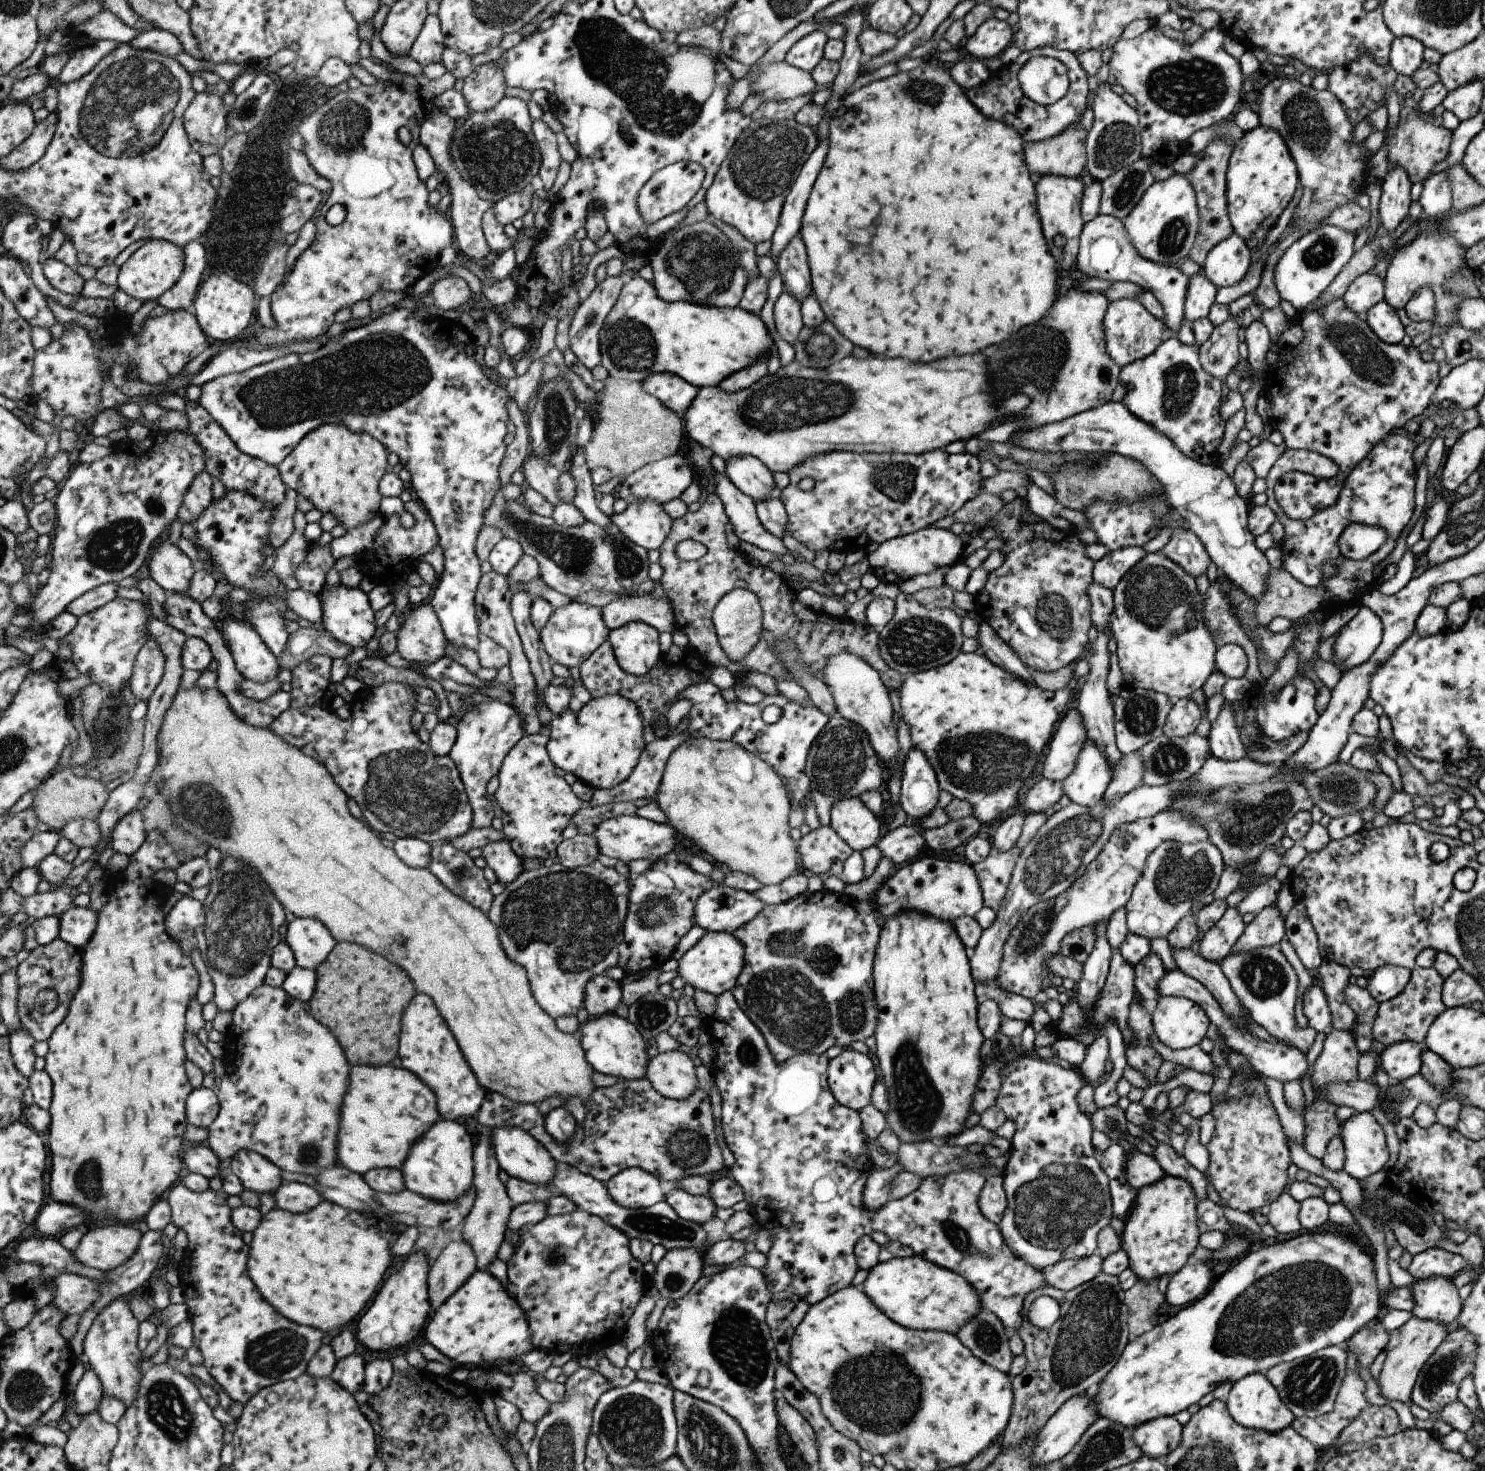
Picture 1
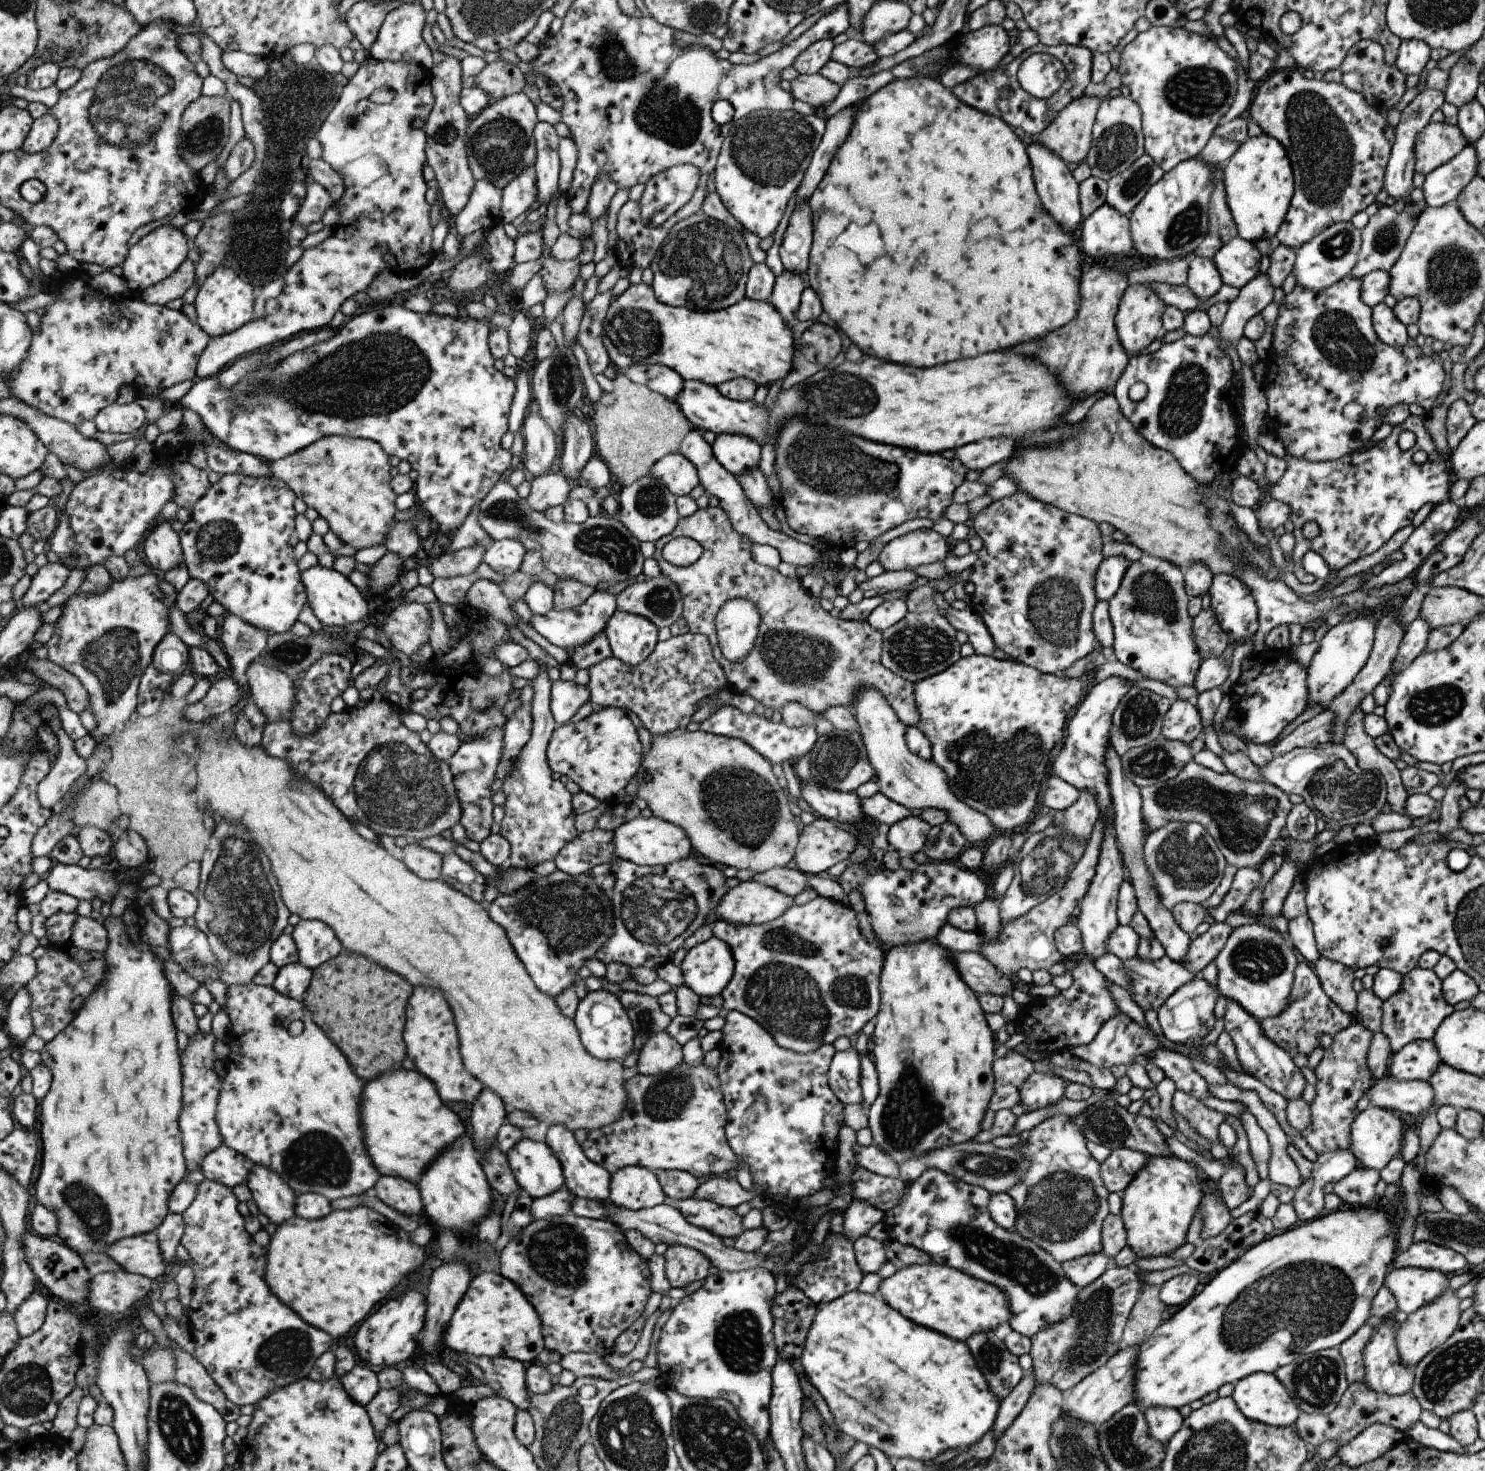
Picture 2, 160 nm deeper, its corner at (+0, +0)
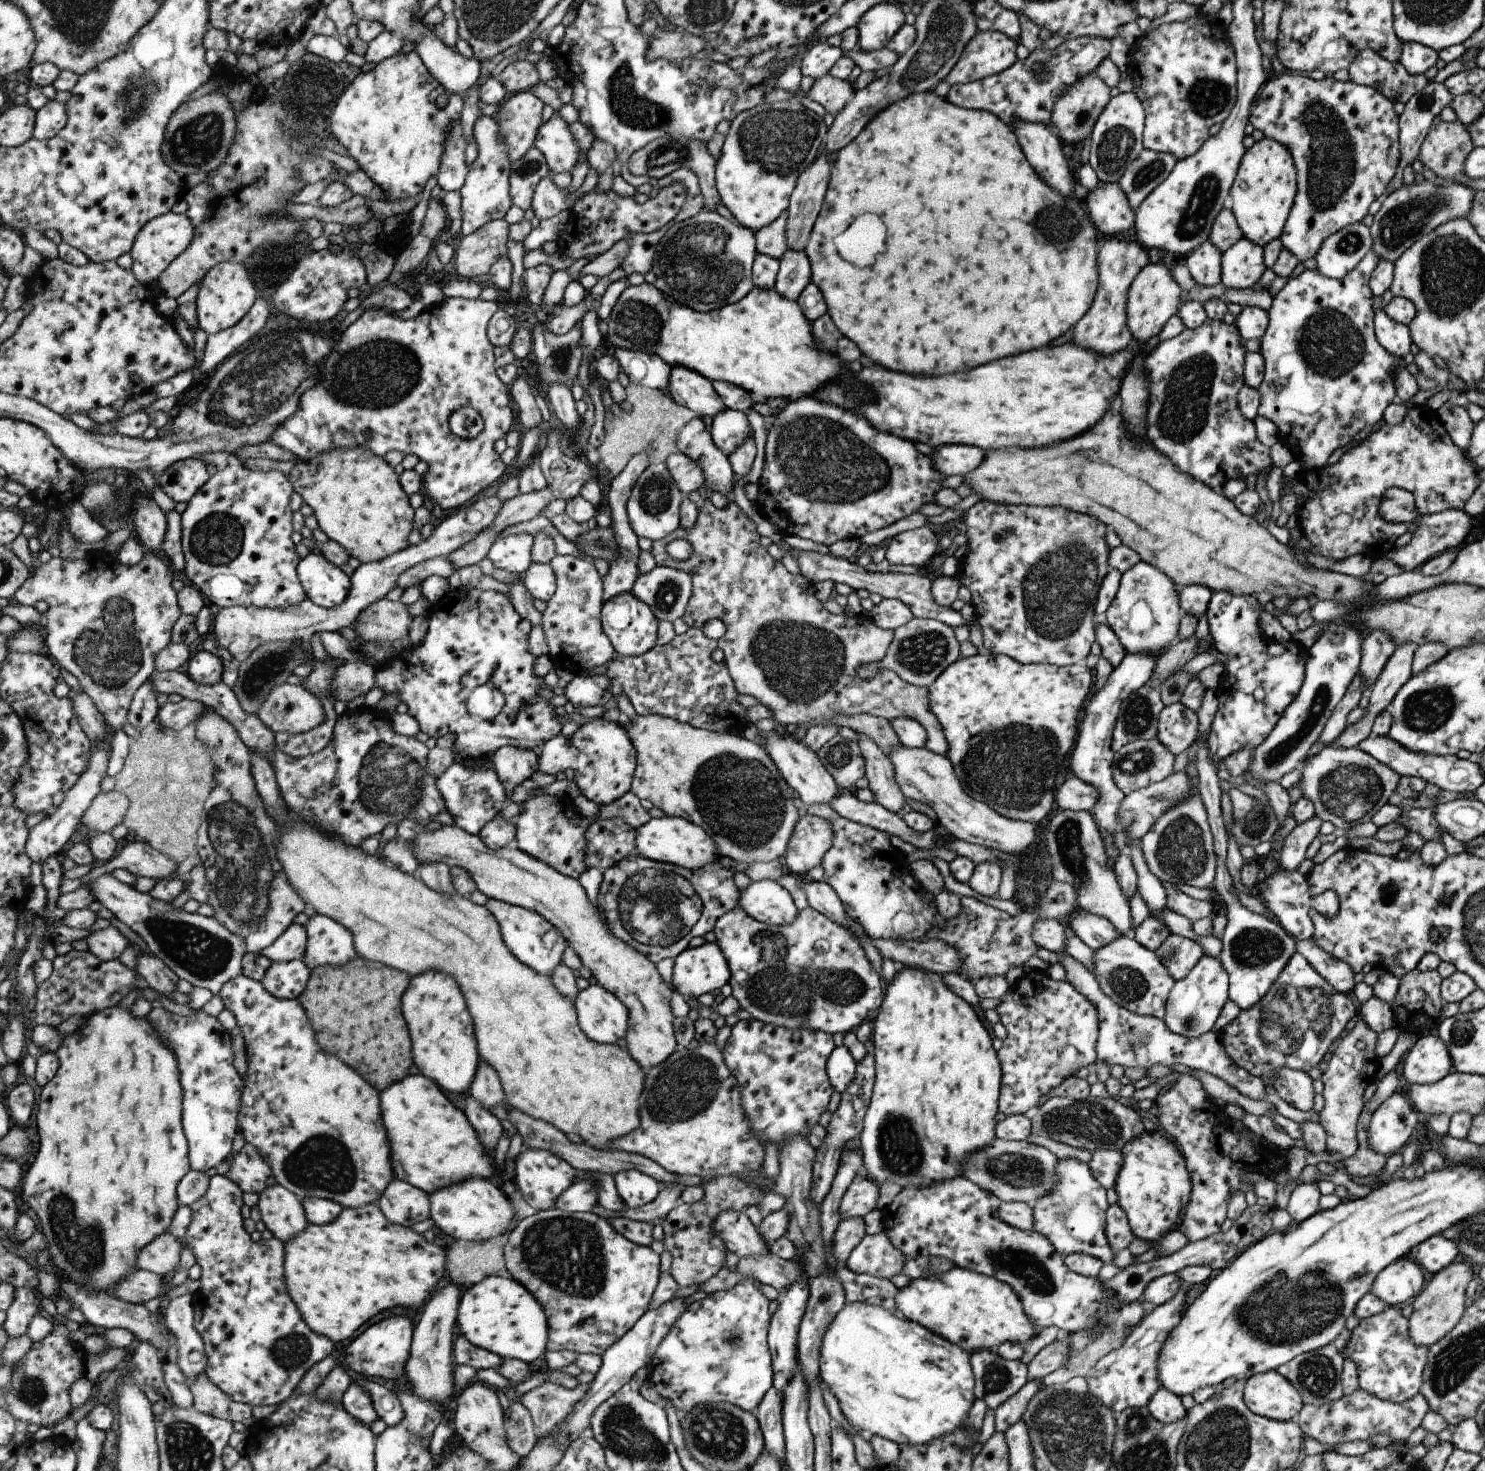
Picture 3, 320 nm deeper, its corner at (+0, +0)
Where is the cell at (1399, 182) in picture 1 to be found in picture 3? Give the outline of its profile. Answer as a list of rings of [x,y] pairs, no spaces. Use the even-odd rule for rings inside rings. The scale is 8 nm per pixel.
[[[1429,82],[1420,92],[1413,94],[1404,105],[1403,112],[1398,116],[1398,144],[1399,161],[1403,160],[1406,165],[1411,165],[1418,158],[1418,151],[1433,124],[1433,118],[1451,103],[1452,97],[1442,83]]]

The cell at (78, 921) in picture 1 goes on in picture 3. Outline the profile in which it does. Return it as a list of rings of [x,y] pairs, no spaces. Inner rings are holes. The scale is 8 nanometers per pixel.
[[[115,927],[91,930],[86,938],[89,951],[100,960],[111,961],[121,958],[129,944],[127,938]]]

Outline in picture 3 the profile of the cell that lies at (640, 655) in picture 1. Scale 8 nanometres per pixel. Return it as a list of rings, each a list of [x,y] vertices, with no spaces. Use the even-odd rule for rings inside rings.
[[[631,592],[617,594],[615,598],[607,600],[602,609],[602,626],[605,636],[607,636],[618,658],[641,656],[641,654],[645,654],[645,652],[654,648],[657,638],[657,622],[653,611],[647,607],[647,604],[643,604],[641,600],[637,600]]]

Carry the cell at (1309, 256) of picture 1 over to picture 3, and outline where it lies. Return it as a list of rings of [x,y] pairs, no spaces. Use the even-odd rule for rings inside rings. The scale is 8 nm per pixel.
[[[1354,223],[1327,236],[1313,254],[1319,276],[1339,279],[1359,264],[1370,252],[1371,236],[1367,227]]]

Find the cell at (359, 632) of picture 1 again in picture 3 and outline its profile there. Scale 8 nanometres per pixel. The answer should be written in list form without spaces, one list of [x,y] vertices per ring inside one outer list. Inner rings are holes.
[[[310,552],[301,559],[298,573],[308,599],[325,610],[344,604],[352,590],[353,578],[321,553]]]

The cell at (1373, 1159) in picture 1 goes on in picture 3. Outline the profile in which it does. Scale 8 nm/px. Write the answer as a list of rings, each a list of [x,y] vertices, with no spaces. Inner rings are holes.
[[[1400,1089],[1383,1100],[1371,1114],[1365,1132],[1367,1144],[1373,1152],[1384,1157],[1401,1153],[1411,1133],[1419,1126],[1418,1112]]]

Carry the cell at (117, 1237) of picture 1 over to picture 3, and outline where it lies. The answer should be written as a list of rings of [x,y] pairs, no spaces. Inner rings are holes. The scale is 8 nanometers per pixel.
[[[168,1231],[145,1246],[145,1249],[137,1258],[137,1268],[155,1272],[155,1274],[168,1278],[179,1266],[183,1248],[183,1240],[179,1240],[177,1236],[173,1236]]]

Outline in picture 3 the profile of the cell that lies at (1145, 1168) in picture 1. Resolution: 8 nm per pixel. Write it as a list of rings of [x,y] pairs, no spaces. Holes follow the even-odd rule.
[[[1105,1149],[1093,1151],[1089,1162],[1087,1162],[1087,1166],[1091,1170],[1091,1176],[1105,1190],[1113,1189],[1121,1164],[1123,1164],[1123,1154],[1120,1151]]]

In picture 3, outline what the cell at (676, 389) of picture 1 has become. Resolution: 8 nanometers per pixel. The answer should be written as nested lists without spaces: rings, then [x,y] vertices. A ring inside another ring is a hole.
[[[623,348],[614,349],[614,358],[630,383],[667,392],[671,368],[659,356]]]

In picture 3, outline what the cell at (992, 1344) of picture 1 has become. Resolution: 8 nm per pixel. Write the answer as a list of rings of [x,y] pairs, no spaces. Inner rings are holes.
[[[995,1348],[975,1350],[970,1353],[970,1366],[973,1372],[975,1399],[980,1399],[987,1406],[987,1410],[996,1409],[1005,1400],[1013,1396],[1027,1379],[1026,1365],[1017,1360],[1006,1360],[997,1354]]]

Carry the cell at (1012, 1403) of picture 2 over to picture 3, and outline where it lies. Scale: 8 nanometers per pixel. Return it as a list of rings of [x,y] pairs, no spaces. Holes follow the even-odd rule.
[[[1062,1332],[1057,1336],[1057,1339],[1051,1342],[1051,1344],[1047,1344],[1042,1350],[1039,1350],[1031,1358],[1031,1361],[1026,1364],[1026,1381],[1043,1378],[1060,1368],[1061,1364],[1065,1364],[1067,1354],[1069,1354],[1069,1335]]]

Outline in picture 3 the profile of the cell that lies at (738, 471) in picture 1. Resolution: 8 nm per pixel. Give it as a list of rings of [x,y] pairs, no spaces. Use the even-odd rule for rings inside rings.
[[[725,409],[723,412],[717,412],[715,418],[711,418],[711,442],[723,455],[727,456],[737,446],[741,446],[745,438],[753,436],[746,415],[740,411]]]

